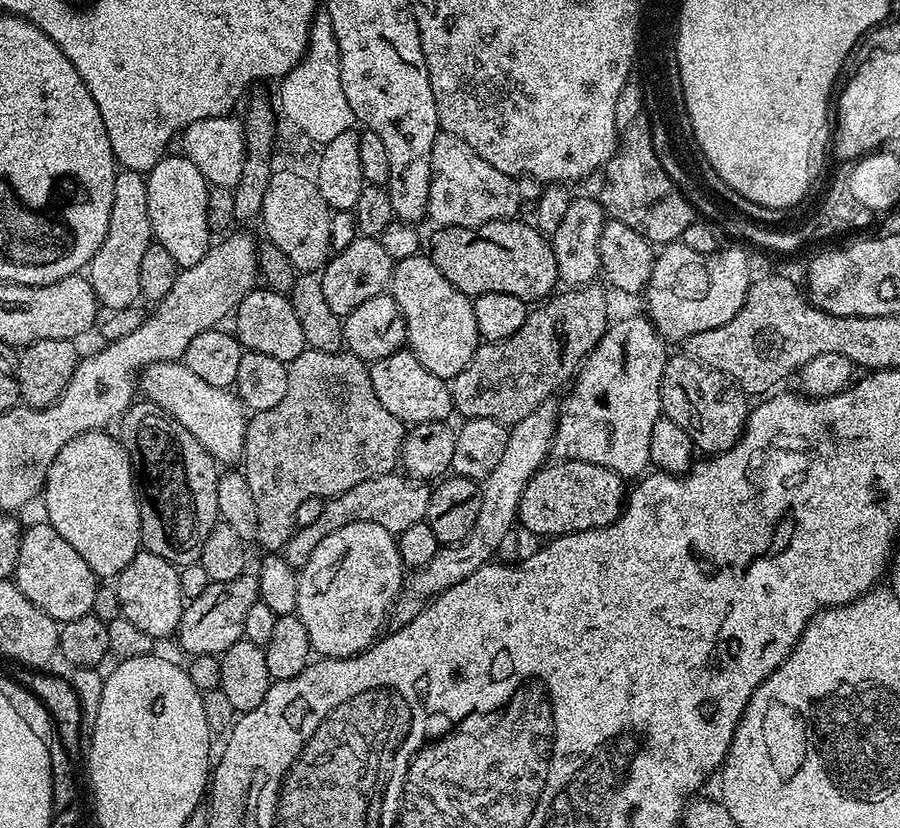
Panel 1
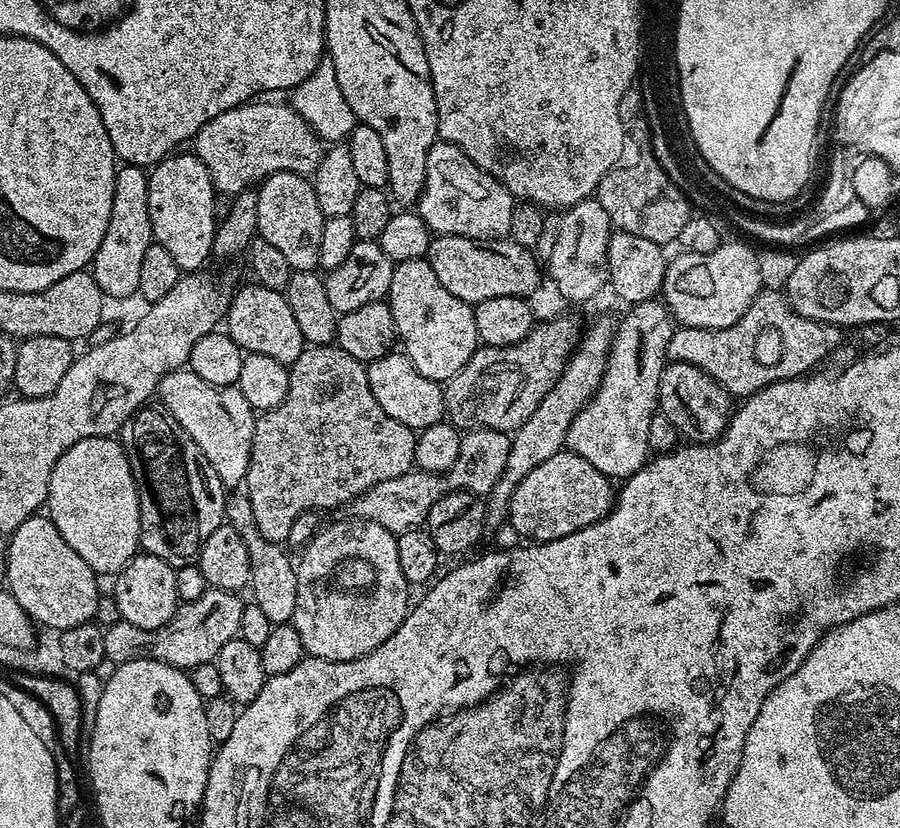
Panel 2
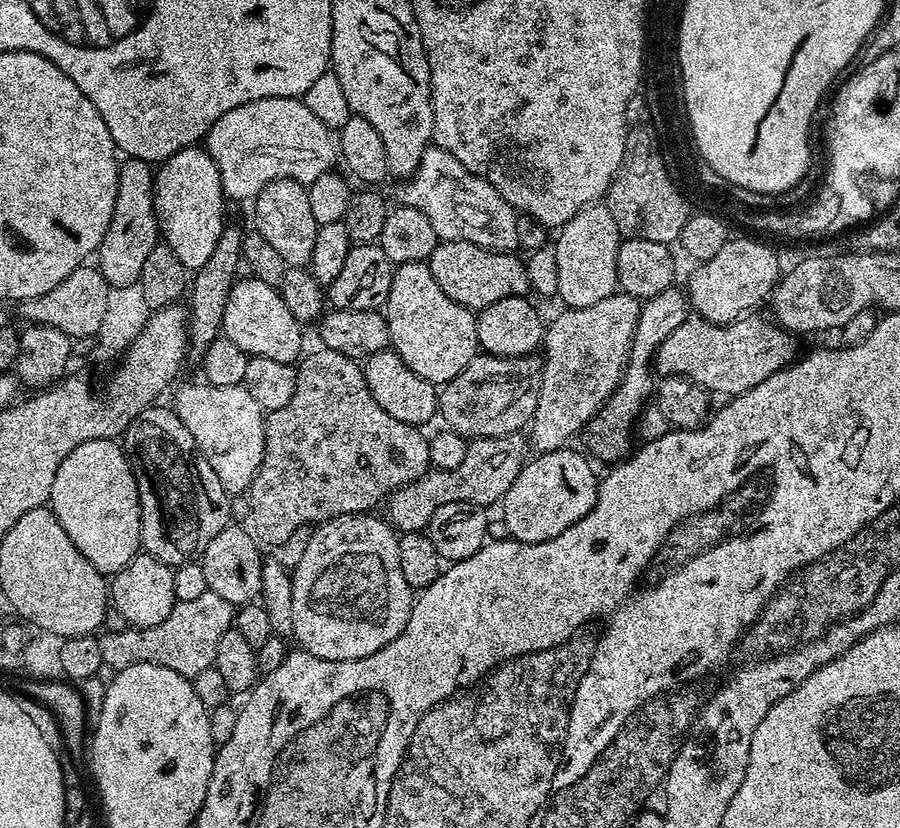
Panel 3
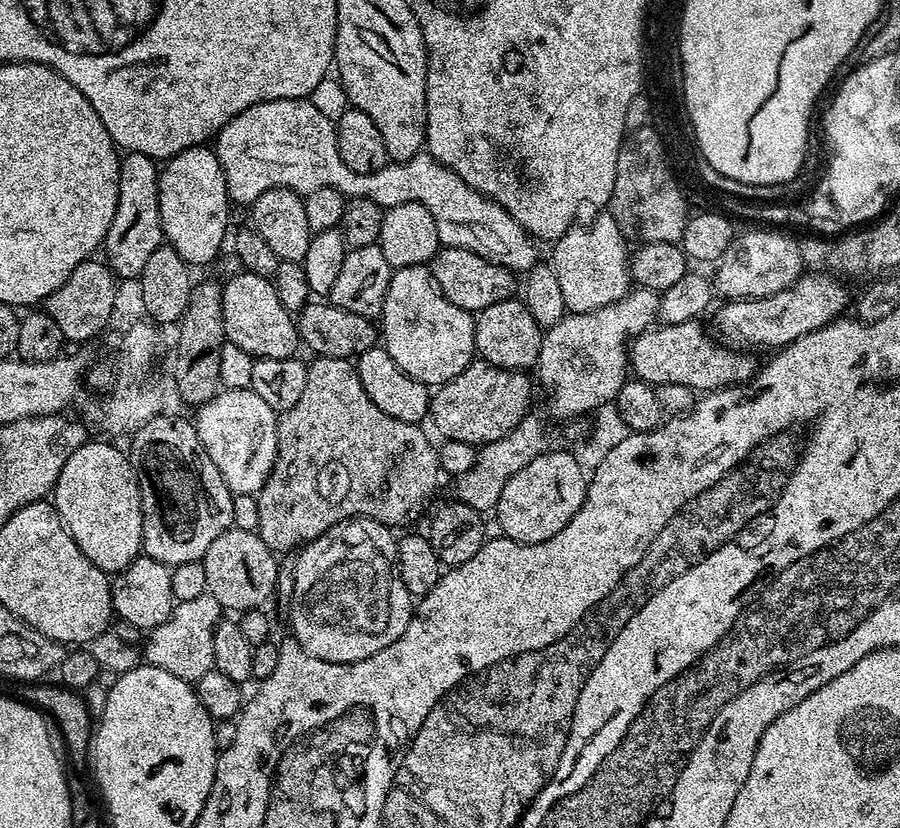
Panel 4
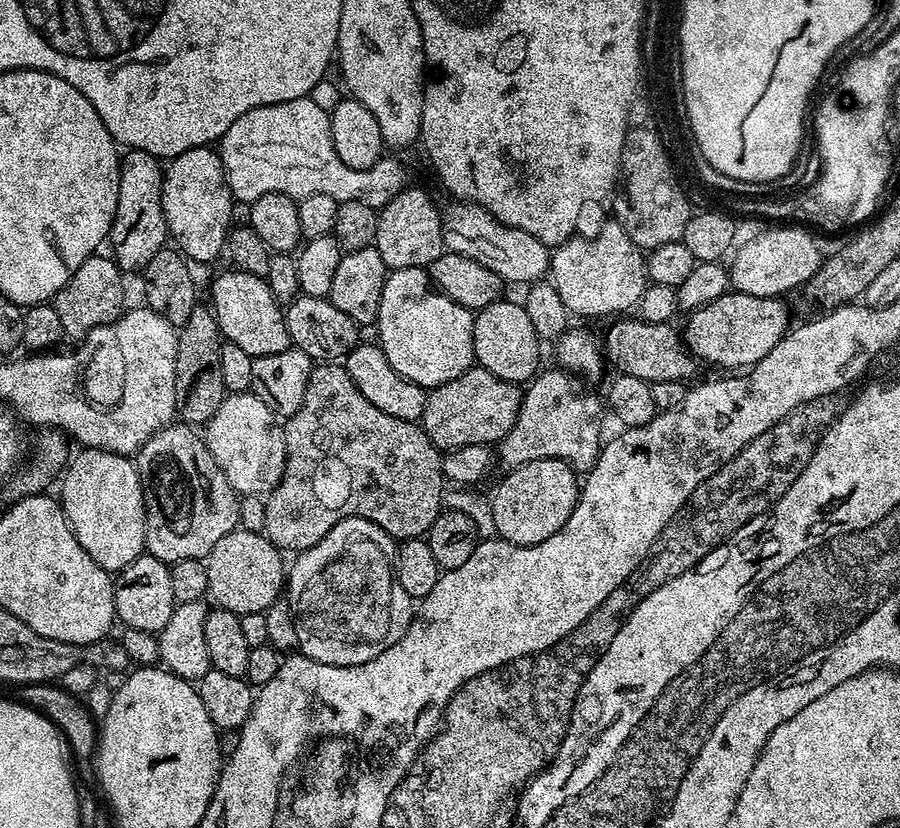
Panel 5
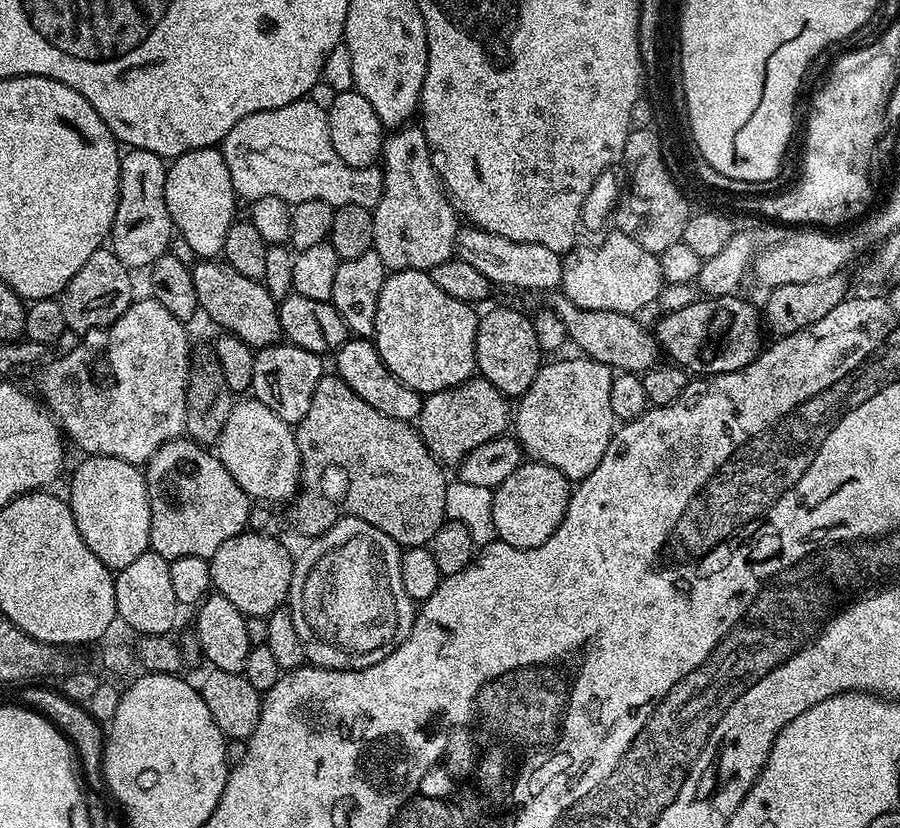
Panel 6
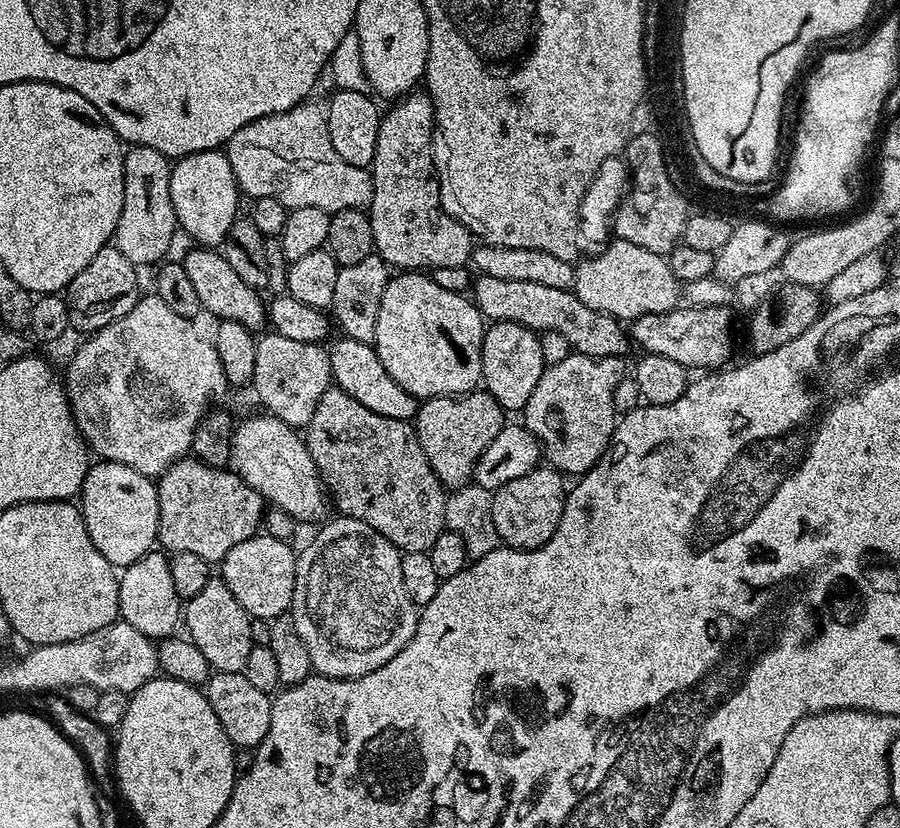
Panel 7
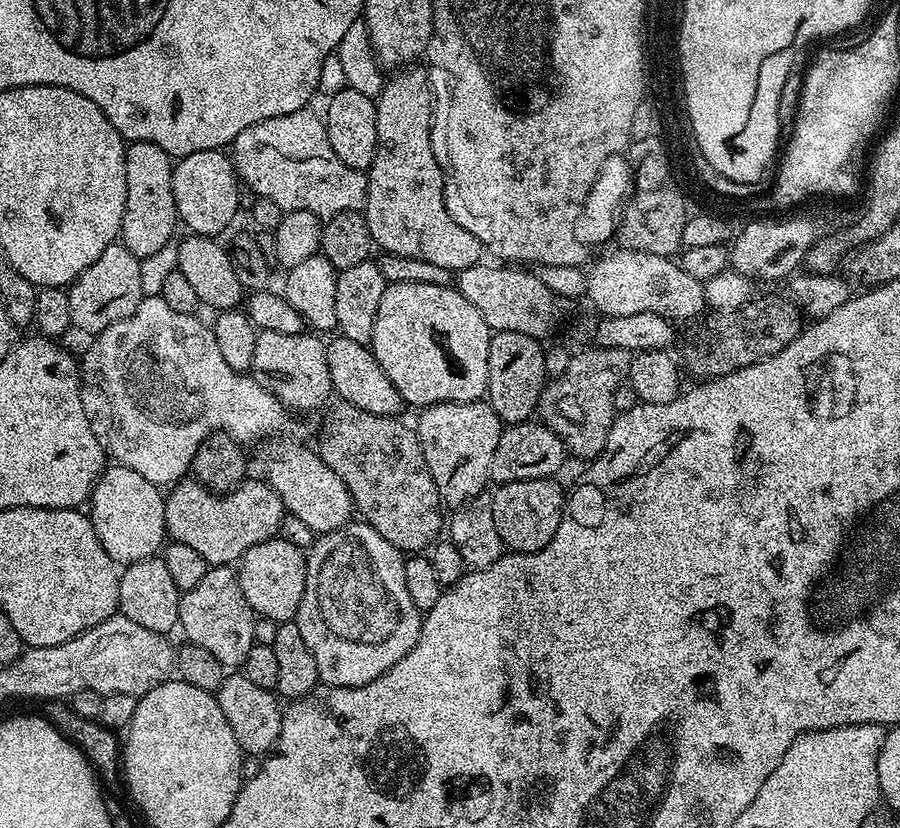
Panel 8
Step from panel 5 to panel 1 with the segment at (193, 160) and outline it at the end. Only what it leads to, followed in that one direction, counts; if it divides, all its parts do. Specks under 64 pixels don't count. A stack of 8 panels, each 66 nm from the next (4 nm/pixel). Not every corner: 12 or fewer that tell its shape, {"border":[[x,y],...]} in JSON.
{"border":[[183,154],[146,174],[155,243],[177,269],[208,252],[204,175]]}

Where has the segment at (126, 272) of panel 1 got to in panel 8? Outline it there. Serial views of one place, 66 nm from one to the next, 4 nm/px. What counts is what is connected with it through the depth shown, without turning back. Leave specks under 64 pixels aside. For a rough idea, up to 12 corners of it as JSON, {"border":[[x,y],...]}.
{"border":[[154,142],[124,149],[119,239],[145,258],[177,235],[174,160]]}

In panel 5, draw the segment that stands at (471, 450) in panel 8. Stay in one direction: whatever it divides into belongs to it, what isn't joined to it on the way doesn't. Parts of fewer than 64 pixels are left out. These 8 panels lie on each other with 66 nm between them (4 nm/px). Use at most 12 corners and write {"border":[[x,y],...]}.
{"border":[[473,366],[428,392],[441,450],[512,435],[521,385]]}

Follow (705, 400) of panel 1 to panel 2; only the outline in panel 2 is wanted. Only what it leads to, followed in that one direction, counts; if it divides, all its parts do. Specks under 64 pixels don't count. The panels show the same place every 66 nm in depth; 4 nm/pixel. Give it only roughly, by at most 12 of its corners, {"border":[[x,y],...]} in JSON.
{"border":[[665,363],[658,412],[689,441],[728,429],[733,397],[698,366]]}

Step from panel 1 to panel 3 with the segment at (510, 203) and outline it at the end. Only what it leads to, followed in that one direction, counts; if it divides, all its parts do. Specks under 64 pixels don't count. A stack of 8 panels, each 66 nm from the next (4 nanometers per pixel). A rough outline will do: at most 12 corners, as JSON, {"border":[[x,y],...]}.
{"border":[[429,146],[400,188],[437,241],[512,252],[515,208]]}

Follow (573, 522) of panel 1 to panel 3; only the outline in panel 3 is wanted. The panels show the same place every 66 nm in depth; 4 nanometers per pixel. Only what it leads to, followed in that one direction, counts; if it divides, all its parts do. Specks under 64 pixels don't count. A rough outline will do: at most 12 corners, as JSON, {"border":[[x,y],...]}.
{"border":[[572,446],[533,455],[502,501],[505,533],[553,540],[590,514],[598,472]]}

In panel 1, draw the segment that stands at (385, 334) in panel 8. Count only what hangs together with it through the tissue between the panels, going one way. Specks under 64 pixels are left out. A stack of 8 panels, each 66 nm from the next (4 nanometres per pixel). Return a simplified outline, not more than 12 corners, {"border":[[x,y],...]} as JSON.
{"border":[[428,254],[393,263],[406,344],[449,382],[482,343],[469,296]]}

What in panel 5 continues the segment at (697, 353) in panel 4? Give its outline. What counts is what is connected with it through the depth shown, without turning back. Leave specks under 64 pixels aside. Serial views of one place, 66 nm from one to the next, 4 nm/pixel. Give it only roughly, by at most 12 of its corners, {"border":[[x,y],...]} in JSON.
{"border":[[616,318],[607,363],[654,385],[698,367],[671,323]]}

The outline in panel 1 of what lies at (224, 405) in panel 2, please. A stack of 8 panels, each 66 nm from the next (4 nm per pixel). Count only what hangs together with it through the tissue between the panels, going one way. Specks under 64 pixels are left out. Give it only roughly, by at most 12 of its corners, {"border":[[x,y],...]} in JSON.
{"border":[[180,360],[143,367],[147,403],[220,466],[244,454],[240,397]]}

